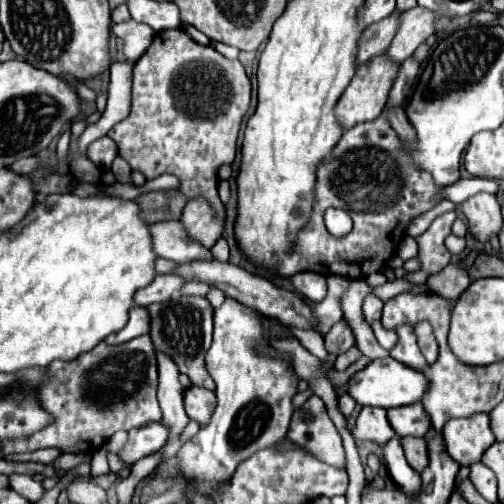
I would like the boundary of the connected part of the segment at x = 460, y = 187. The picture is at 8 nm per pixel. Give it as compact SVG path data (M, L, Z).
M469 178L469 180L459 180L457 184L449 186L449 188L443 188L443 198L455 202L455 204L461 204L465 202L467 198L471 198L473 194L477 192L491 192L495 194L497 192L497 182L495 180L485 180L485 178Z

